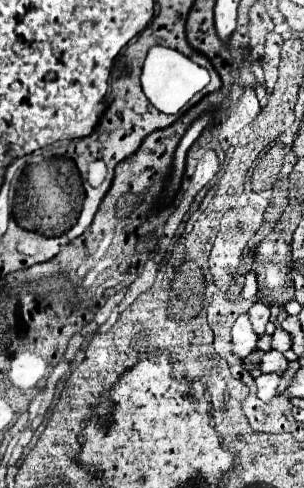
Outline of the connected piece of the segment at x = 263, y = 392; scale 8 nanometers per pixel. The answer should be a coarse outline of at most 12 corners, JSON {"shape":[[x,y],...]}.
{"shape":[[260,374],[256,378],[258,398],[270,402],[276,396],[280,374]]}

